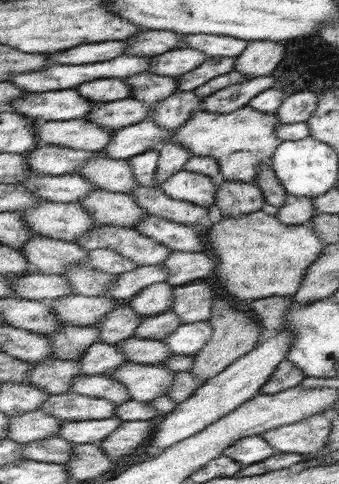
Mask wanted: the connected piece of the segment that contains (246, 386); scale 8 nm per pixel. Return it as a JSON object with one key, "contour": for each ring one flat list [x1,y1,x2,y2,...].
{"contour":[[282,330,256,348,248,352,244,357,237,359,226,370,218,375,207,379,198,387,186,401,182,401,174,407,172,413,166,413,161,423,156,423,152,429,151,442,148,448,156,447,162,450,183,442,183,439,191,438,193,435,207,429,214,422,218,422,226,414,238,410,243,403,255,398,264,387,264,383,271,378,272,371,287,359,288,351,292,345,292,332]]}

